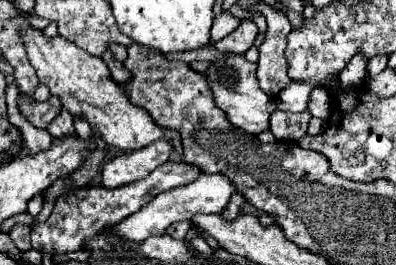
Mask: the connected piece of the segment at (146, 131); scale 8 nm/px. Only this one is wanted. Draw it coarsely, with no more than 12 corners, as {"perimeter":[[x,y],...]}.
{"perimeter":[[28,30],[38,80],[102,142],[130,152],[180,134],[158,126],[102,58]]}

